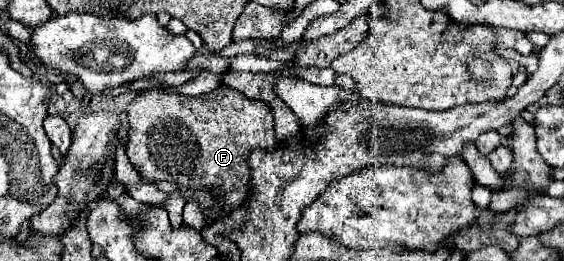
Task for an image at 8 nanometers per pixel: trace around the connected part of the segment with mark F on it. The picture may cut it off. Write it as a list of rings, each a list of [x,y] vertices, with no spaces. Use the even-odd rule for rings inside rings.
[[[218,84],[212,92],[200,94],[200,96],[184,96],[178,92],[158,92],[150,90],[144,96],[138,96],[128,106],[128,144],[126,154],[134,170],[140,174],[144,182],[170,182],[176,184],[180,190],[206,190],[214,192],[218,190],[218,204],[224,212],[232,212],[242,206],[242,202],[248,196],[252,172],[248,164],[248,156],[252,148],[262,148],[266,152],[274,150],[274,144],[278,144],[274,136],[274,116],[266,102],[262,100],[250,100],[242,92]]]

